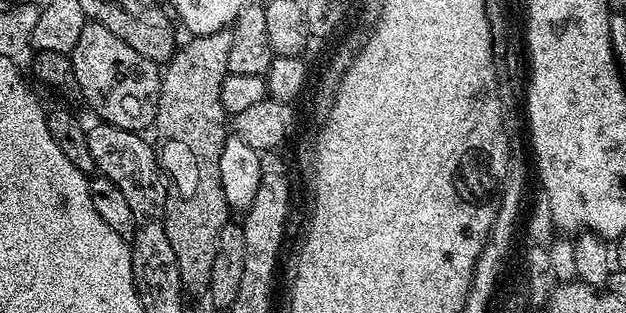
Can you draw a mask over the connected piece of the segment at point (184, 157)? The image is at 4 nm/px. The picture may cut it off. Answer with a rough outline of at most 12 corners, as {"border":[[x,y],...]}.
{"border":[[231,29],[166,64],[154,131],[164,231],[203,295],[230,220],[220,103]]}

